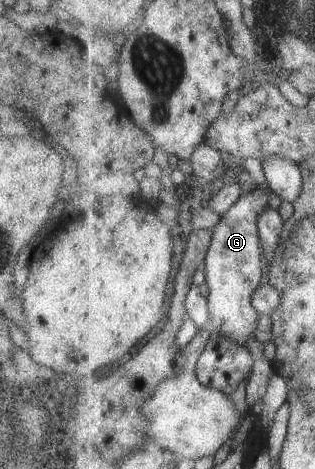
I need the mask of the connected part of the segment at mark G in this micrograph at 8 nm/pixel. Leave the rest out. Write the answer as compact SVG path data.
M256 188L245 193L222 216L221 222L215 227L213 238L204 265L206 283L209 289L210 329L214 334L224 334L231 340L246 346L250 339L255 338L259 327L259 313L252 305L252 295L262 281L263 245L259 234L259 219L269 207L270 193Z

